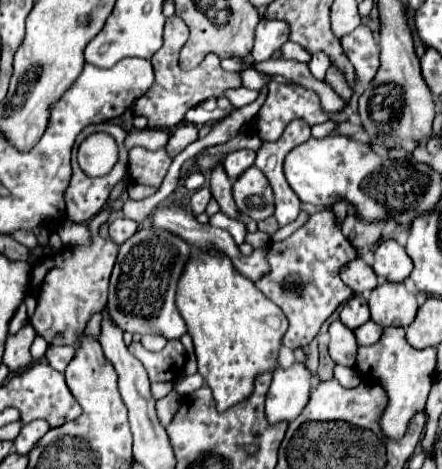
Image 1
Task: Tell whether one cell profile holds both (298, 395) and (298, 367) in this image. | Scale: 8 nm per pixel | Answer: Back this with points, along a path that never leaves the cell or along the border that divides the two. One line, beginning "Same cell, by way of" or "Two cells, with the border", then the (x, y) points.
Same cell, by way of (296, 381)

